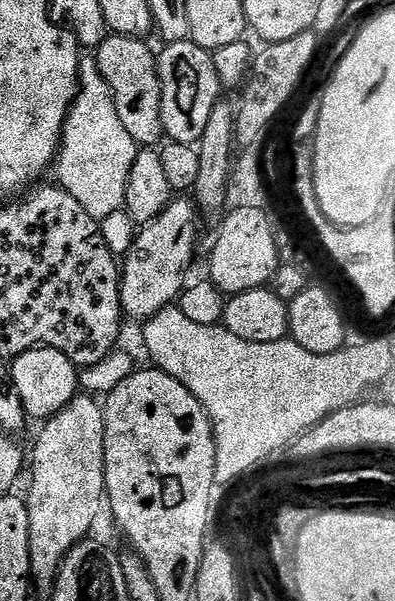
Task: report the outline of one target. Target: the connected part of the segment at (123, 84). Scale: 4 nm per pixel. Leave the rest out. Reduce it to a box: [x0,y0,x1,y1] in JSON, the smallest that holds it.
[93,34,164,148]

